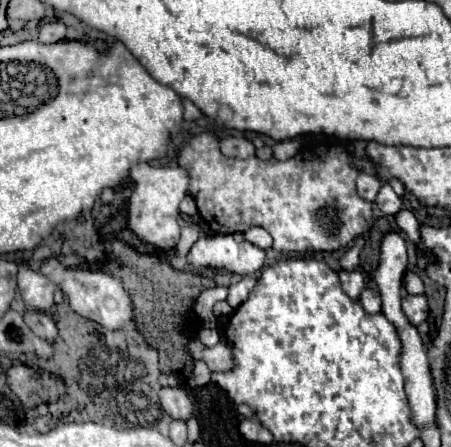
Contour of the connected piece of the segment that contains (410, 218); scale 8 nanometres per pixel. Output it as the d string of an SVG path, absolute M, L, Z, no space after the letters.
M402 208L402 210L396 214L396 224L400 226L400 230L408 236L408 240L410 240L412 244L418 244L418 240L420 240L420 232L418 232L420 224L418 224L418 220L414 218L414 214L412 214L408 208Z

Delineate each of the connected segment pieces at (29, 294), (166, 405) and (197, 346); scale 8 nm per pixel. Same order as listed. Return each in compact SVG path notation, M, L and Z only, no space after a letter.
M26 262L18 264L18 288L26 308L32 308L38 312L52 308L56 284L52 284L40 272L32 270Z
M180 386L178 388L162 388L160 402L162 402L162 410L174 420L186 422L194 414L194 404Z
M192 340L190 354L194 360L204 360L212 372L228 372L234 368L232 350L224 340L212 348L204 348L198 340Z

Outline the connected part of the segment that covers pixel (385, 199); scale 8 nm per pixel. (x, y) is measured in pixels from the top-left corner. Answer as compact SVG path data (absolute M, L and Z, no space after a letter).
M382 184L378 196L376 196L376 206L382 210L382 212L390 212L390 214L396 214L400 208L402 208L402 200L394 194L394 190L390 188L390 184Z

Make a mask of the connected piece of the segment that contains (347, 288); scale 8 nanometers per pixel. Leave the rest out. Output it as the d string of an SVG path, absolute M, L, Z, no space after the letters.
M340 270L340 282L342 282L344 292L346 292L352 300L356 300L356 298L360 296L360 292L366 288L364 276L362 276L360 272L344 272L344 270Z

